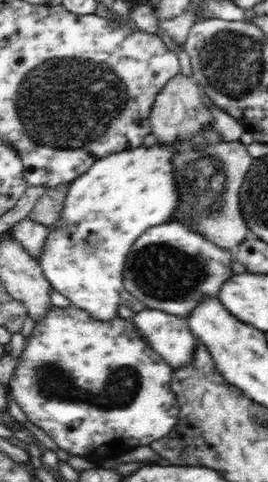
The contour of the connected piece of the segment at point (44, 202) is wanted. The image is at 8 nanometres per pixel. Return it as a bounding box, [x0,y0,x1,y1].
[27,184,70,226]

